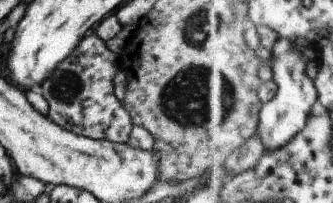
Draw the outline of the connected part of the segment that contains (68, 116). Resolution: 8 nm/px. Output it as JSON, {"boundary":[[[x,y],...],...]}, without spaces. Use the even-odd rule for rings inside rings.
{"boundary":[[[94,31],[88,33],[76,49],[74,71],[68,73],[70,61],[62,63],[38,88],[49,104],[49,119],[60,128],[94,140],[126,144],[133,128],[131,116],[114,94],[113,80],[119,73],[119,57]]]}

